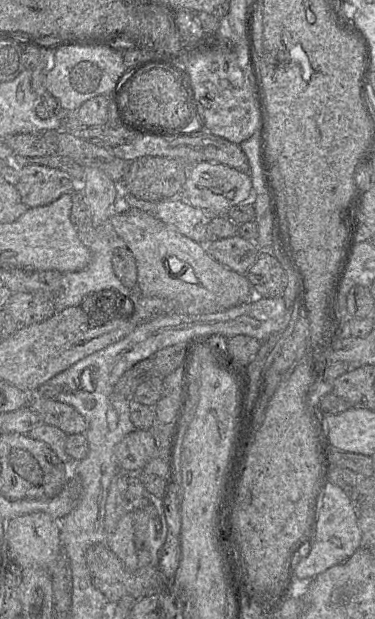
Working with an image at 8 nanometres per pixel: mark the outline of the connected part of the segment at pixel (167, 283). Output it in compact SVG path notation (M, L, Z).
M136 208L115 213L110 222L125 245L133 253L137 265L137 290L145 296L171 298L183 303L183 313L203 315L224 311L246 303L256 297L245 274L239 274L217 262L207 252L204 244L198 243L168 226L155 215Z

